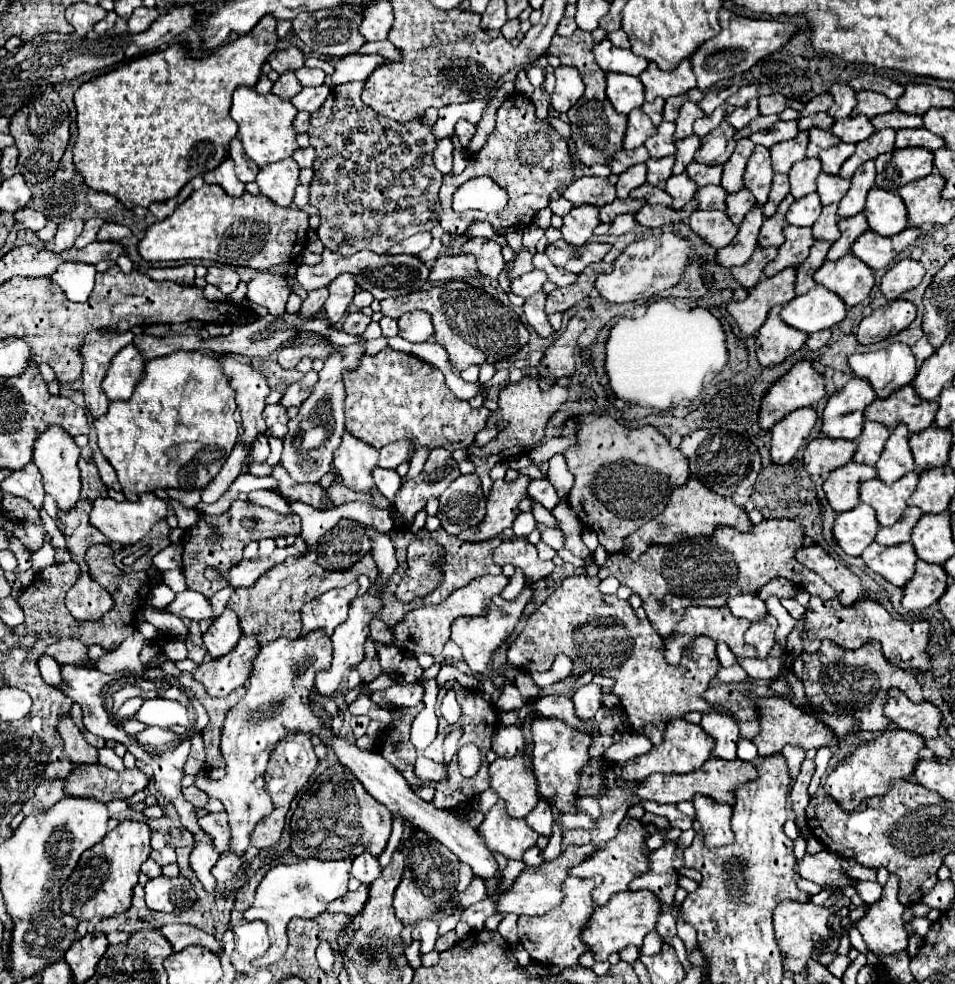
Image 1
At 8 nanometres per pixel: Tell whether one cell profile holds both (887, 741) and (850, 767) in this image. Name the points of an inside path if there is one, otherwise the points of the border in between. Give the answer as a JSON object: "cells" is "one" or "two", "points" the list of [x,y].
{"cells":"one","points":[[873,763]]}

